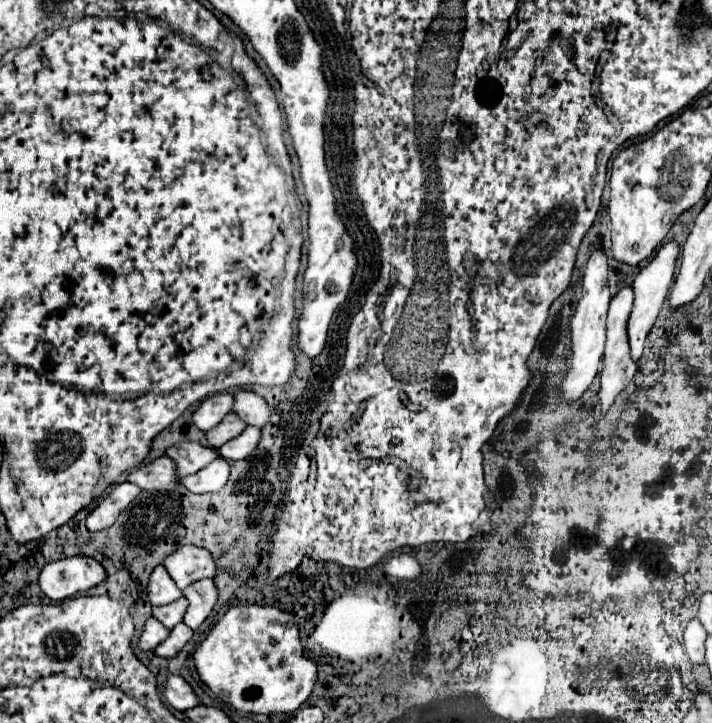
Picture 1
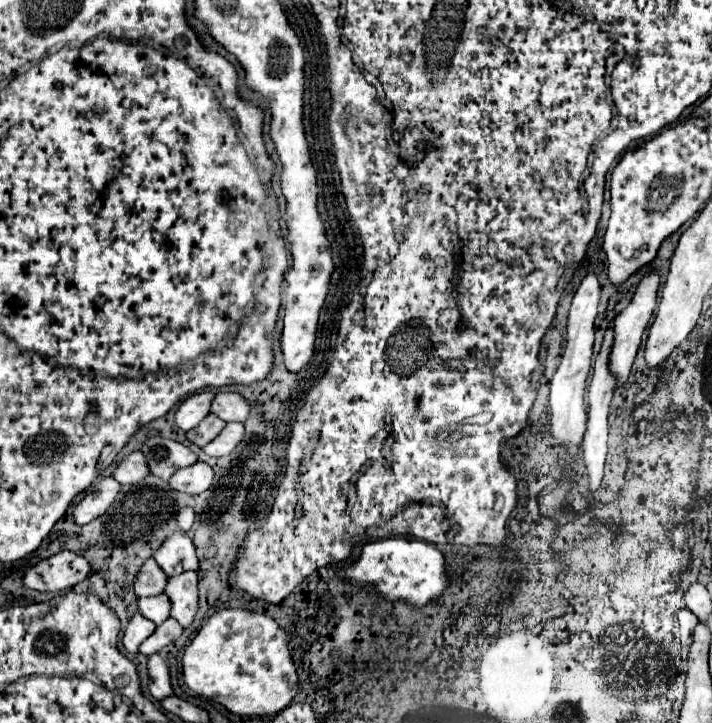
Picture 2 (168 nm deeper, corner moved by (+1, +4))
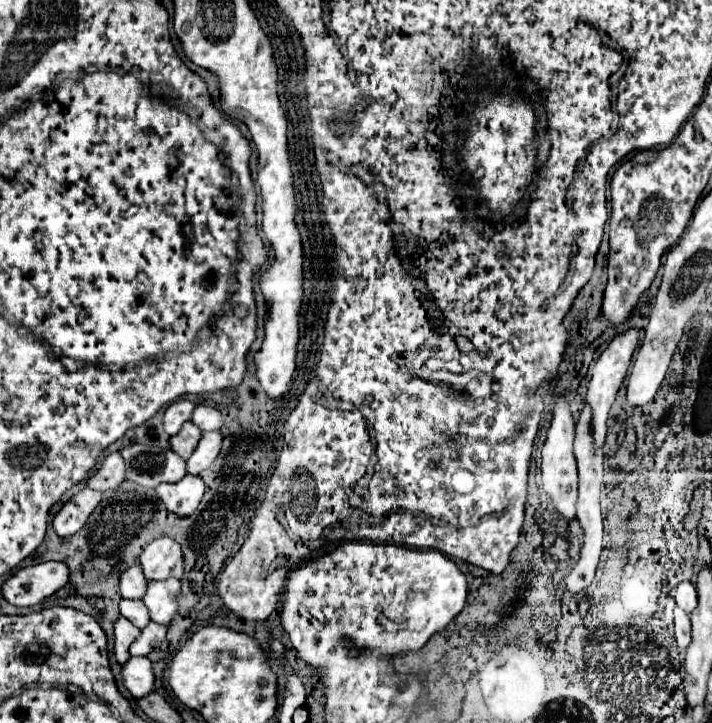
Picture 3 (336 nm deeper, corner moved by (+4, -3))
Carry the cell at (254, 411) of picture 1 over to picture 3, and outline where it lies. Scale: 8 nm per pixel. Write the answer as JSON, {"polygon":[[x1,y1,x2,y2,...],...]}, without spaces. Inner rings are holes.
{"polygon":[[198,405,194,409,192,421,198,427,202,427,202,431,220,431,220,427,224,425,222,411,218,411,216,407,210,407,210,405]]}

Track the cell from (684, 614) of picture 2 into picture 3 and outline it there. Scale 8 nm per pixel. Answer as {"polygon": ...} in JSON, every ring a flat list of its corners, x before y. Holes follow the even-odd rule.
{"polygon":[[676,607,674,617,676,617,676,643,680,647,688,647,690,645,690,623,688,623,688,615,680,607]]}

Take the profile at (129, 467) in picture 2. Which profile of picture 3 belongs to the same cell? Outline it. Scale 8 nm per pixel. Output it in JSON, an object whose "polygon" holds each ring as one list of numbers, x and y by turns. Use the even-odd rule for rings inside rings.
{"polygon":[[110,453,104,459,98,473,88,479,88,487,96,489,96,491,108,491,108,489,114,491,126,479,124,475,126,475,126,465,124,465,122,455,120,453]]}

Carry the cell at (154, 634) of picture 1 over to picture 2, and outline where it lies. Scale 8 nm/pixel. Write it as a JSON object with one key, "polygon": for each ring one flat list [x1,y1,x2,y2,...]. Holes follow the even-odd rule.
{"polygon":[[133,614,129,620,129,626,125,628,123,634,123,646,127,652,137,652,139,644,151,636,155,630,155,624,151,620,145,620,141,614]]}

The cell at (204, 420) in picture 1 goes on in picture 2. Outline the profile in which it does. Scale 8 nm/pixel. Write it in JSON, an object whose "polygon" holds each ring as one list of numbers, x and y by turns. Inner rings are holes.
{"polygon":[[199,392,199,394,191,394,187,396,181,406,175,412,175,424,177,428,181,428,183,432,195,428,211,410,211,400,213,400,213,392]]}

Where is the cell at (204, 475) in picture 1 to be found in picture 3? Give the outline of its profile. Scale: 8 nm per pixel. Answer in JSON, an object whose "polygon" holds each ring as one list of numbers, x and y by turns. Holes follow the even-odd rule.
{"polygon":[[184,475,178,483,160,483,156,487,158,499,164,501,168,511,188,517,196,511,204,495,204,481,198,475]]}

